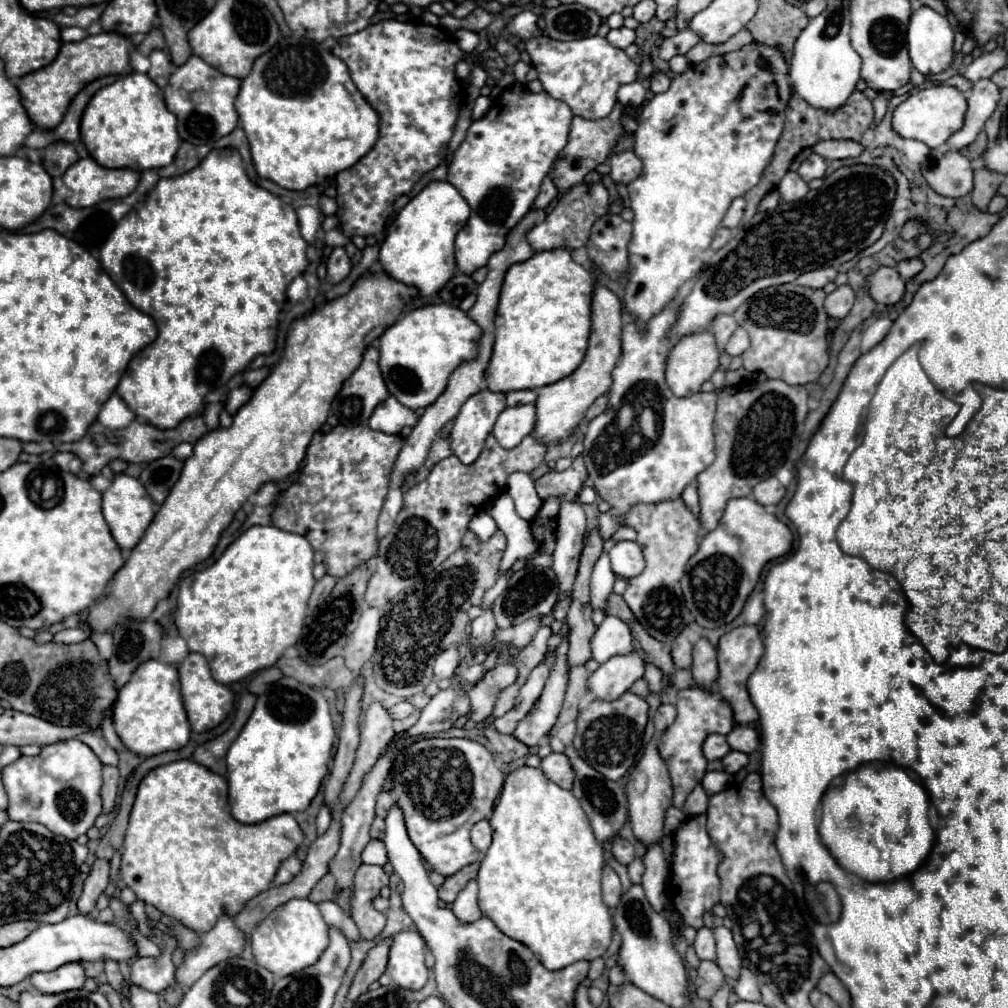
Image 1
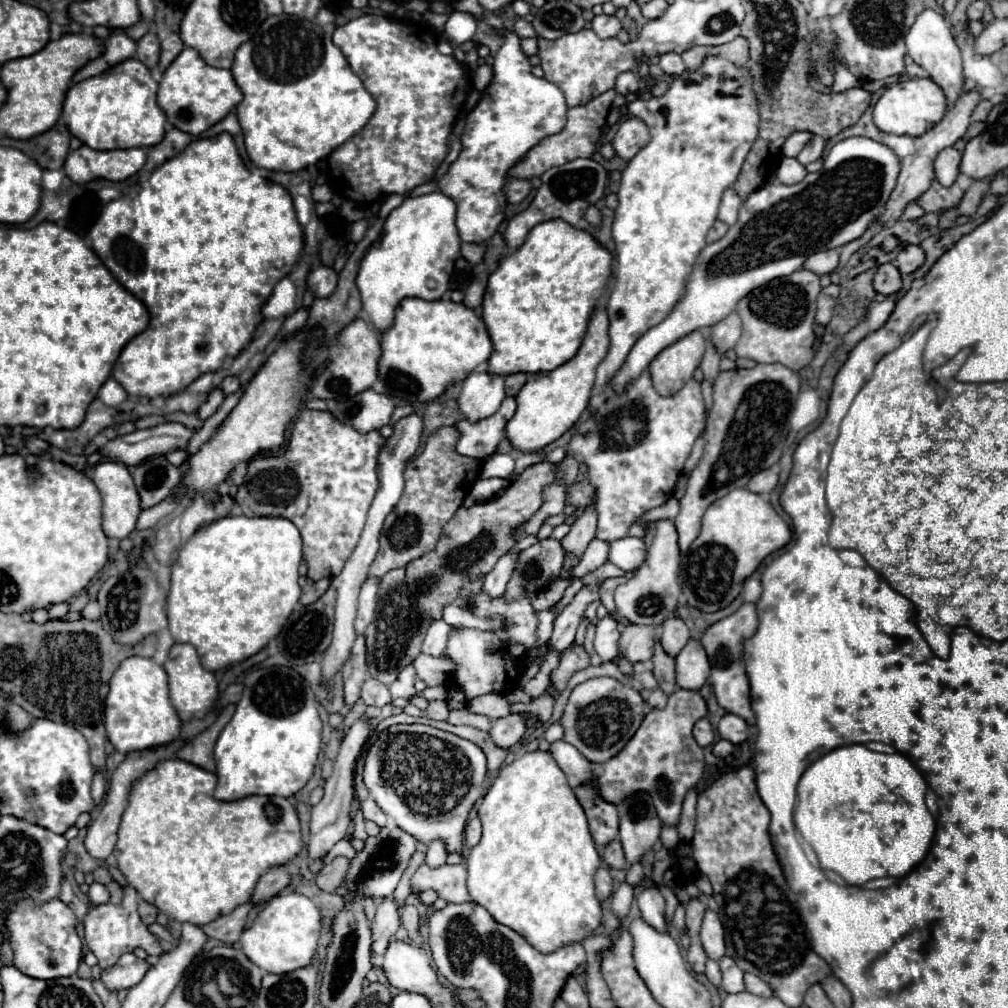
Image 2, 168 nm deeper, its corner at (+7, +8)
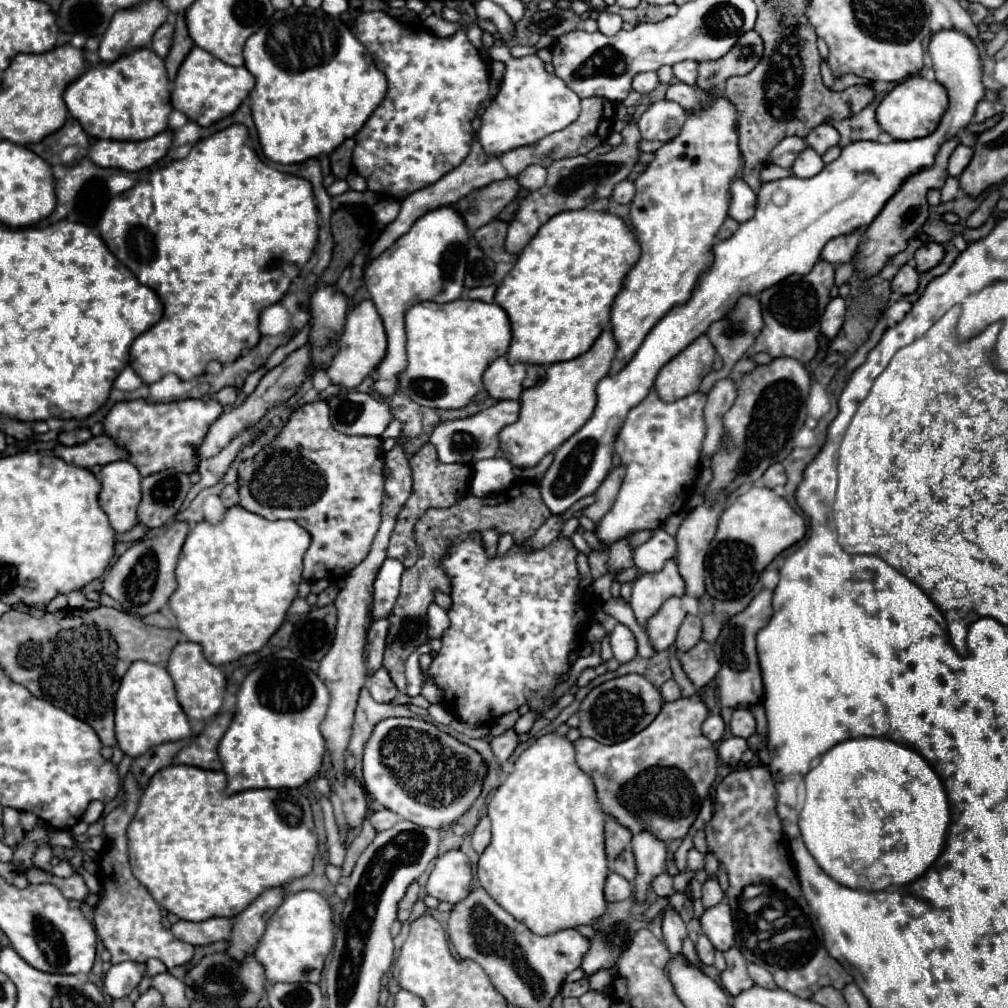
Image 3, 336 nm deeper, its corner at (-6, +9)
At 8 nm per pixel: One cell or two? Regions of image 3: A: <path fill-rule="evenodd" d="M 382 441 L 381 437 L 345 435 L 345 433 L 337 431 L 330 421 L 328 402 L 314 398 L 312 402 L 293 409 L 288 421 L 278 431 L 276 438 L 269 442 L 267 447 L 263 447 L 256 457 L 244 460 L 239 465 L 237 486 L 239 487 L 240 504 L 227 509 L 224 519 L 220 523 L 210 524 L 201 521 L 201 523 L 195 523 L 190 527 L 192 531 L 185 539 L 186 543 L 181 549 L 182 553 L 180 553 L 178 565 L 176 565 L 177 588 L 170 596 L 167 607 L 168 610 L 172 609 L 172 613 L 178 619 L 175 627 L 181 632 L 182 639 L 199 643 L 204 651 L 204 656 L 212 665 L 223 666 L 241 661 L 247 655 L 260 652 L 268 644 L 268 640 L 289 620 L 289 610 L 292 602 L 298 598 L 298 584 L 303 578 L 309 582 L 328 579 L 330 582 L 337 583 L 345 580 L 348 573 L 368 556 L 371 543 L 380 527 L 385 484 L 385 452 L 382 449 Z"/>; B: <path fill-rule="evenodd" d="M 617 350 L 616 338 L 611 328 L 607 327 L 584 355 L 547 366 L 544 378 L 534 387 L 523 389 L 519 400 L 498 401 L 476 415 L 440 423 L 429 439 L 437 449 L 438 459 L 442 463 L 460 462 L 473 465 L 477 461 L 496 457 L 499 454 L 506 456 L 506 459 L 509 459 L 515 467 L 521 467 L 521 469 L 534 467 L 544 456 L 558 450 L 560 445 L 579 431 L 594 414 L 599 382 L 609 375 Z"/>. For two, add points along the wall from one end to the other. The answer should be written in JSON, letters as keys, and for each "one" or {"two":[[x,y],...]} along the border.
{"A":{"two":[[239,506],[272,520],[295,520],[309,534],[310,543],[302,560],[303,577]]},"B":{"two":[[519,400],[520,408],[516,420],[508,424],[499,433],[499,453]]}}

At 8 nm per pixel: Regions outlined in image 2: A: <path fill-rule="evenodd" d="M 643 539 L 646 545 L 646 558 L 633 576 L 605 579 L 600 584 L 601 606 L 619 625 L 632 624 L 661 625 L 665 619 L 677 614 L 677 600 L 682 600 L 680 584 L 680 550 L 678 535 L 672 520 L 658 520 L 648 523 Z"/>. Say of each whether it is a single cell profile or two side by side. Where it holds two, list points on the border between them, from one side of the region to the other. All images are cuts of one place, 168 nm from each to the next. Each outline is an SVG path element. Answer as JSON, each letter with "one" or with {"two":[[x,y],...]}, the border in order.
{"A":{"two":[[628,579],[613,591],[613,603],[616,609],[630,622]]}}

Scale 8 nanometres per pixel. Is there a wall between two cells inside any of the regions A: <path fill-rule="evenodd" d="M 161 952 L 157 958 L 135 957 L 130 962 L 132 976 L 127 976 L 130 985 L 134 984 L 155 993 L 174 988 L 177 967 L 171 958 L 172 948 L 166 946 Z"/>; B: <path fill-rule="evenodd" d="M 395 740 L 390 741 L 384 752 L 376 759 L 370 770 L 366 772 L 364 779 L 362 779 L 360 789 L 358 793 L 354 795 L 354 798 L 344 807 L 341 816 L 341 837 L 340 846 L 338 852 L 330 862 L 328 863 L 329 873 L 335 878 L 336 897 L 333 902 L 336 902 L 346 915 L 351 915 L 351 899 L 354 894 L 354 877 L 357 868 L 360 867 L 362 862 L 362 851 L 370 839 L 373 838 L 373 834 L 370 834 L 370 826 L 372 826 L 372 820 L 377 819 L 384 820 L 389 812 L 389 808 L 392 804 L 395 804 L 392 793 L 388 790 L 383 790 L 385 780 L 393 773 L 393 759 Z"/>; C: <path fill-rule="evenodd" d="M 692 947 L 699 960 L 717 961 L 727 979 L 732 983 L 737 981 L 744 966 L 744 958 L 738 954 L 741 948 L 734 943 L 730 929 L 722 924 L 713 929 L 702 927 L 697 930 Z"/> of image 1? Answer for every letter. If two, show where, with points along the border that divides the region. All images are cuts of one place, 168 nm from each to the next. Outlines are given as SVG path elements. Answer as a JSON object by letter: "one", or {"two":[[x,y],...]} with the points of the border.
{"A":"one","B":{"two":[[382,790],[376,797],[374,807],[376,819]]},"C":{"two":[[713,929],[715,945],[717,960]]}}

